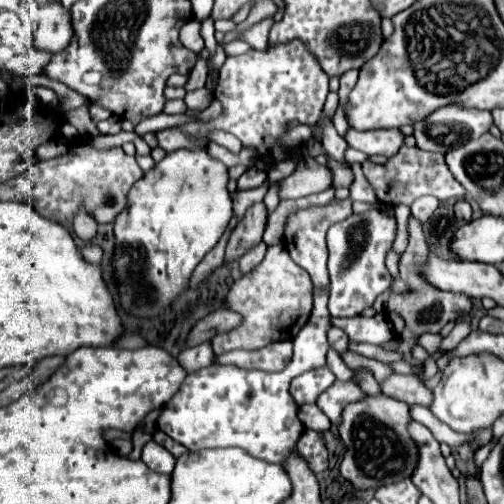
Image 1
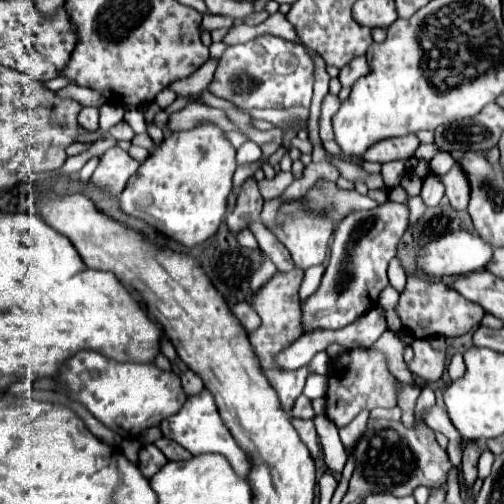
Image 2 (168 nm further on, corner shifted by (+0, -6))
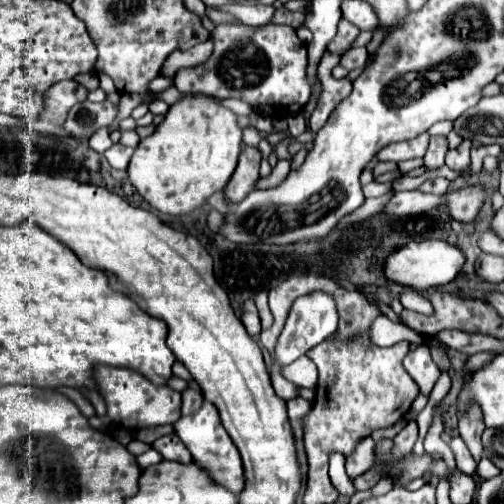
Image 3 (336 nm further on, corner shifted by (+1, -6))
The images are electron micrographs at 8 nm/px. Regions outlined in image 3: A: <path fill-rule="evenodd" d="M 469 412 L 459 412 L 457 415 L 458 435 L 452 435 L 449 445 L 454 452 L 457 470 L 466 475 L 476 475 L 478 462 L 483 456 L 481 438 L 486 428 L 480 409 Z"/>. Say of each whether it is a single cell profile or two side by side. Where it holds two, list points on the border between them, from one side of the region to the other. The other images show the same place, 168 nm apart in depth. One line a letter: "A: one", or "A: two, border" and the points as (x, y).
A: two, border (458, 434), (467, 446), (469, 453), (477, 462)

